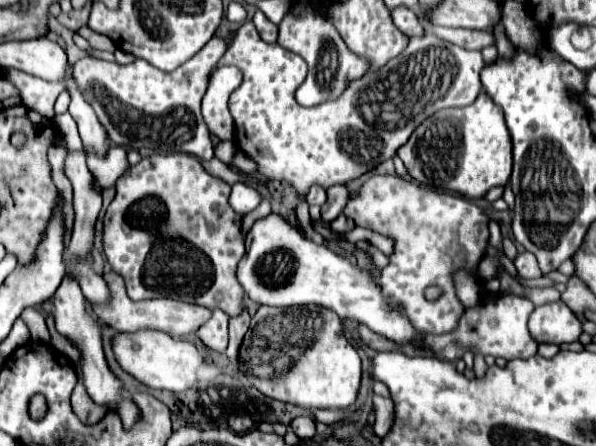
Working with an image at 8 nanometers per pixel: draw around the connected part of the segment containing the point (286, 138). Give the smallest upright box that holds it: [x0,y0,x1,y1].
[221,20,485,196]

